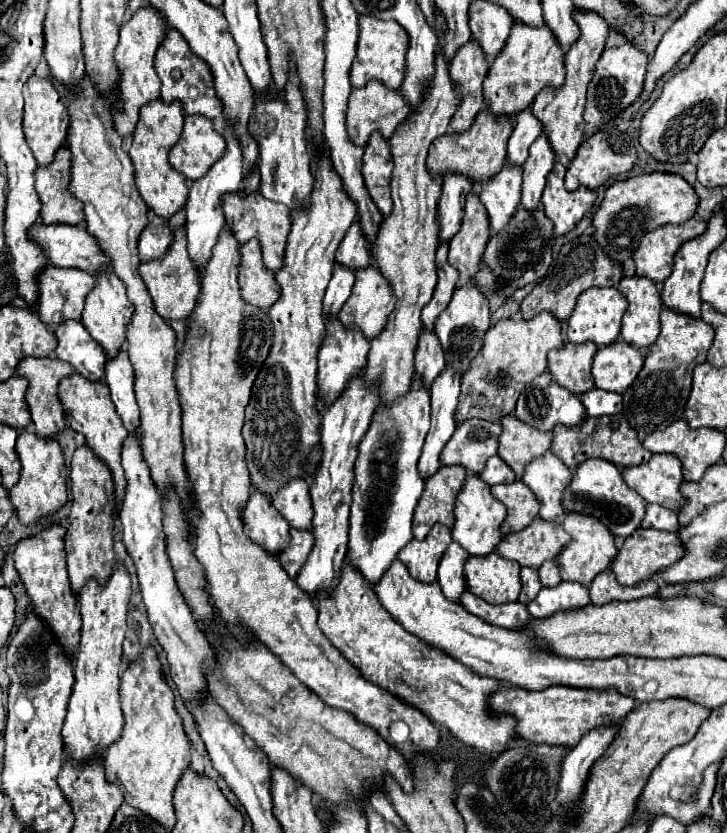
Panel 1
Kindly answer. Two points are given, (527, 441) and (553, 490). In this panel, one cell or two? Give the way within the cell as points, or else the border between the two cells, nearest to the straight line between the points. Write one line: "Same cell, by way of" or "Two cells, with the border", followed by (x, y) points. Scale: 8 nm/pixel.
Two cells, with the border (522, 480), (525, 474), (525, 467), (535, 461), (535, 459), (543, 457), (550, 450)

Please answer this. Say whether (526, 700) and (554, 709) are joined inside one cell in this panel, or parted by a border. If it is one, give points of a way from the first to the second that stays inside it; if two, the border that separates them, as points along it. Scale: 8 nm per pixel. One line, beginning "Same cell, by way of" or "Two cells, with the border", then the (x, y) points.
Same cell, by way of (540, 704)

